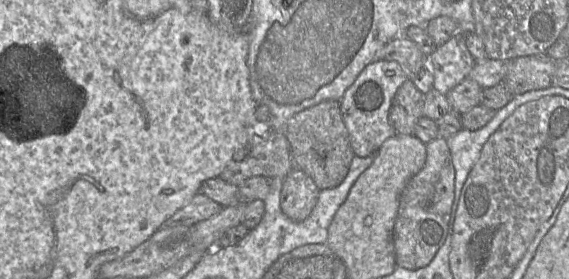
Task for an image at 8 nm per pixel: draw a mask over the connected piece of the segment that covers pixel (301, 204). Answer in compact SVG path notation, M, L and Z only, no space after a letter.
M294 168L283 180L280 193L282 212L294 222L305 220L316 205L319 192L308 175Z

